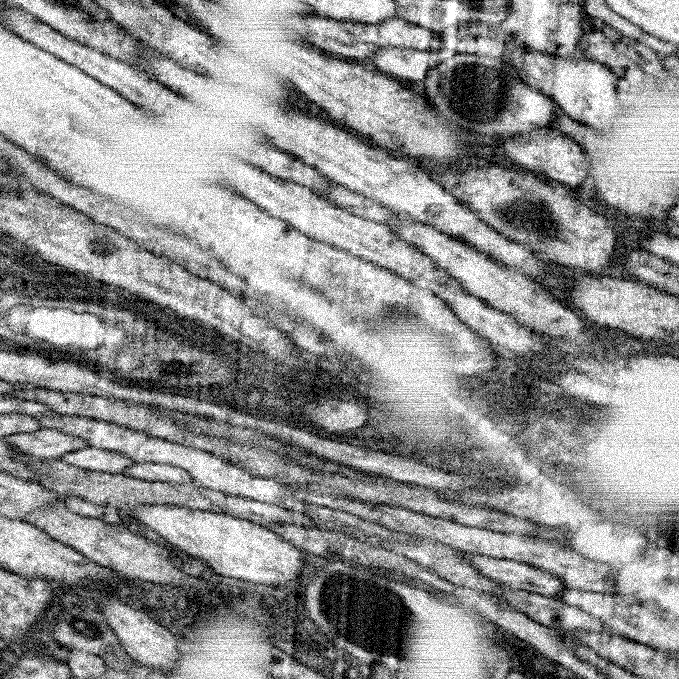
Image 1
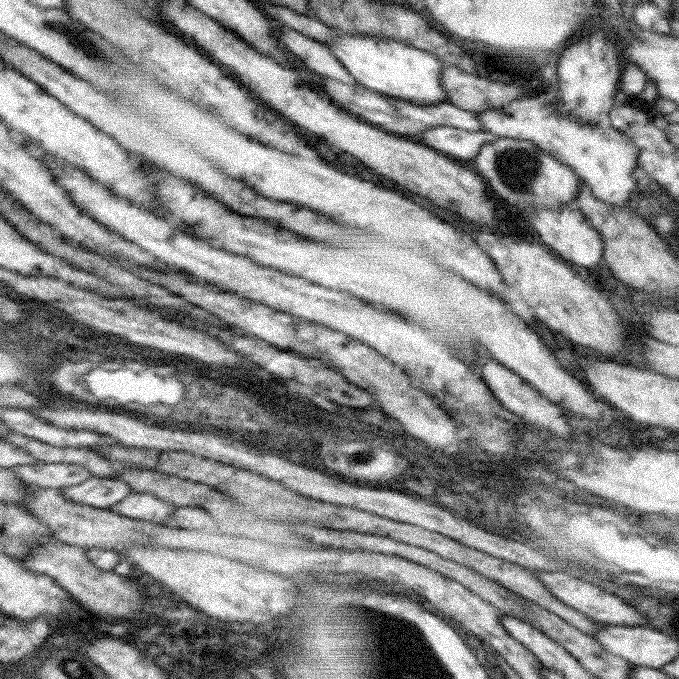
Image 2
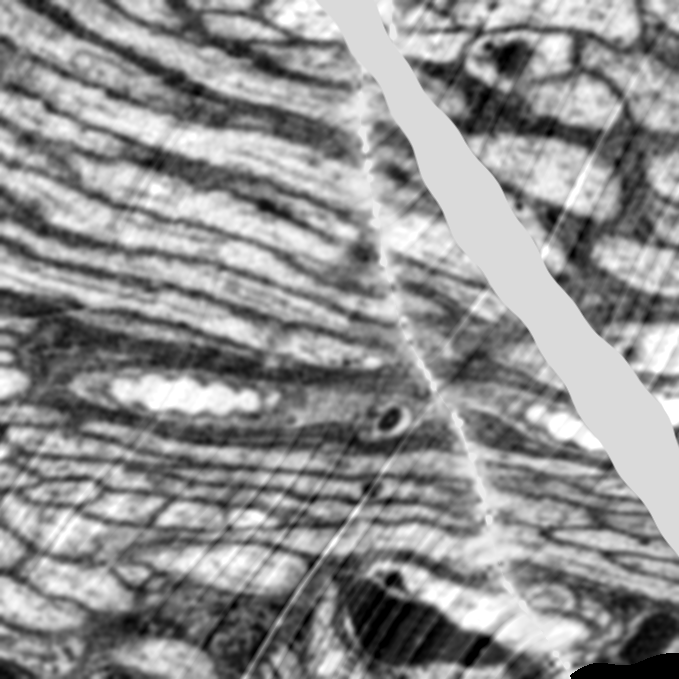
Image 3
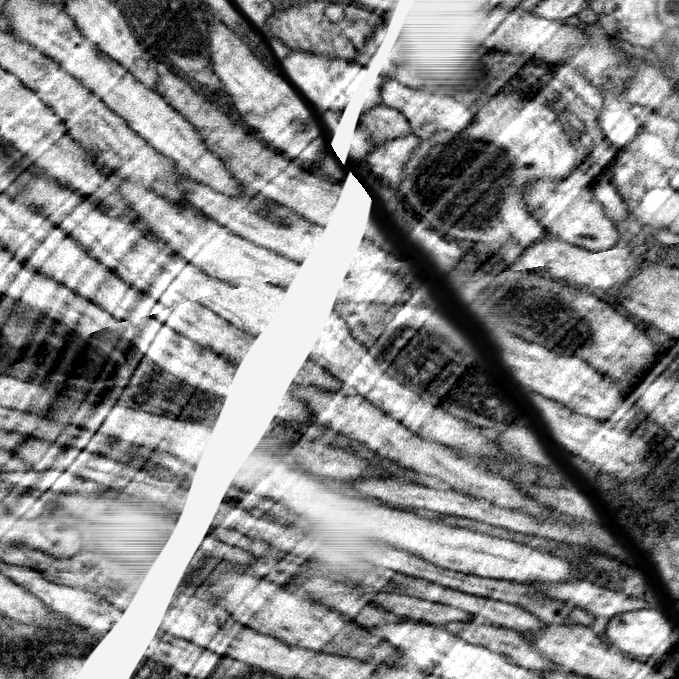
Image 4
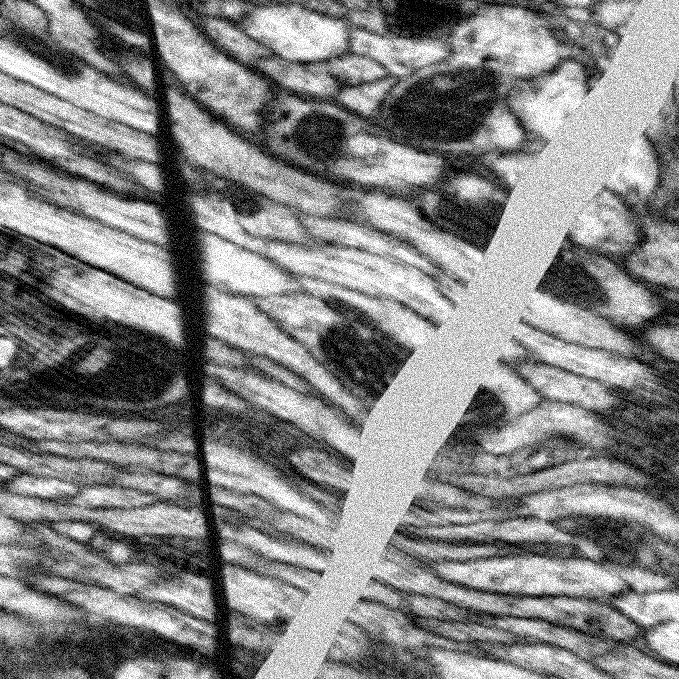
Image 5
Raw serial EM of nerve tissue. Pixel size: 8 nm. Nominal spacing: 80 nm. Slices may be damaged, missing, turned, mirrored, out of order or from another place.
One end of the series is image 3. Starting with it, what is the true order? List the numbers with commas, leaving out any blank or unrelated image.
3, 2, 1, 5, 4

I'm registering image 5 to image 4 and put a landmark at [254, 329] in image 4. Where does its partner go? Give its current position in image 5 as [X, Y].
[249, 349]

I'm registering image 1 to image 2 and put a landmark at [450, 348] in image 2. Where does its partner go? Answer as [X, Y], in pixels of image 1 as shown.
[386, 270]

